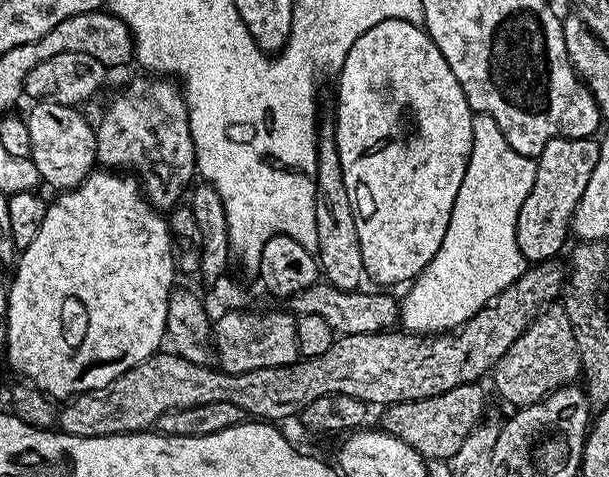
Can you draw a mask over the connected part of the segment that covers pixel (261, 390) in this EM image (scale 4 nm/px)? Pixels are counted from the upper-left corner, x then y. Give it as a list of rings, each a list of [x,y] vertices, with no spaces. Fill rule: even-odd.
[[[558,261],[533,264],[522,272],[515,283],[508,285],[508,289],[485,303],[471,319],[464,321],[453,331],[444,331],[433,337],[407,333],[402,329],[387,329],[371,335],[343,335],[335,338],[333,345],[325,353],[320,353],[320,357],[299,358],[297,363],[252,369],[248,373],[228,373],[214,365],[196,365],[192,361],[184,361],[184,357],[173,353],[155,353],[140,365],[128,369],[128,373],[116,377],[116,381],[74,396],[59,410],[56,427],[64,434],[76,437],[127,435],[133,431],[151,430],[158,419],[169,411],[192,409],[196,405],[216,405],[216,401],[228,401],[228,405],[236,405],[247,416],[258,421],[279,421],[278,419],[290,419],[293,415],[294,418],[301,416],[302,410],[312,405],[316,397],[328,397],[336,393],[356,397],[368,405],[389,405],[414,402],[420,398],[446,393],[465,383],[478,383],[482,379],[481,375],[489,376],[493,372],[494,366],[500,361],[500,357],[504,357],[512,341],[516,341],[516,337],[524,333],[524,329],[543,308],[553,304],[561,296],[568,271],[560,264]]]

